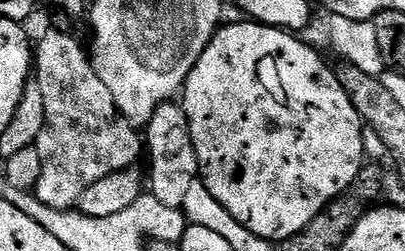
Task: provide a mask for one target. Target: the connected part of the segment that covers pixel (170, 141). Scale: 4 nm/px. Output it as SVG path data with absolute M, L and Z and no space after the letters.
M177 101L166 102L158 109L154 119L144 128L144 146L148 151L148 158L150 154L149 193L154 194L156 200L160 200L160 204L165 204L168 208L181 210L188 191L192 189L194 182L199 181L200 175L198 173L198 161L196 160L196 148L192 144L192 132L188 128L188 116Z

